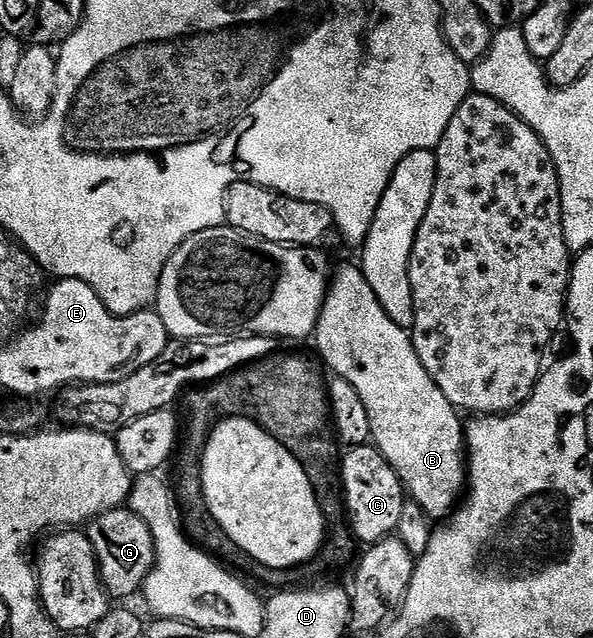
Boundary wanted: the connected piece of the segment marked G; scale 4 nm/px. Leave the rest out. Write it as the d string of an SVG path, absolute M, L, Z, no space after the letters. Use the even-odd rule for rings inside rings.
M123 505L89 520L88 534L98 558L98 572L102 574L102 584L107 592L118 601L125 600L122 599L125 595L137 596L154 567L154 538L148 525L128 506Z

